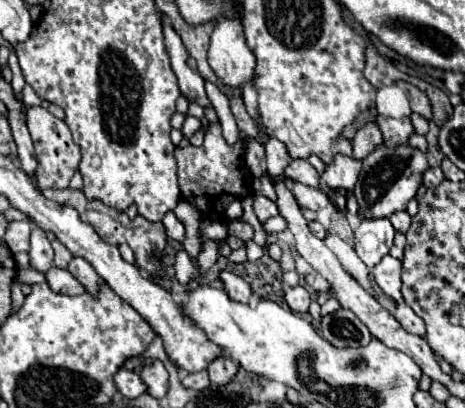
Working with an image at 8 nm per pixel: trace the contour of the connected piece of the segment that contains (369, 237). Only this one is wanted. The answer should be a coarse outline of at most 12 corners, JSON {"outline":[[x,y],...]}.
{"outline":[[388,219],[362,221],[354,233],[358,257],[374,267],[396,231]]}

